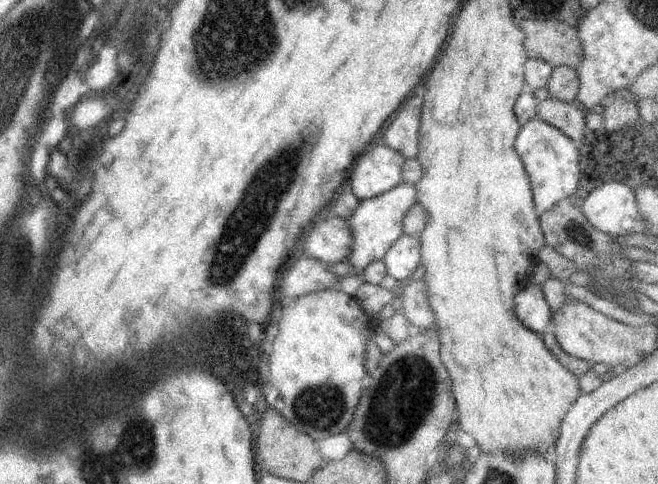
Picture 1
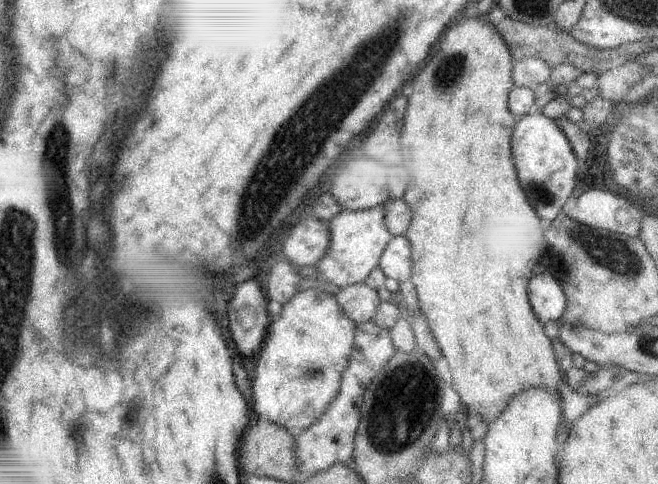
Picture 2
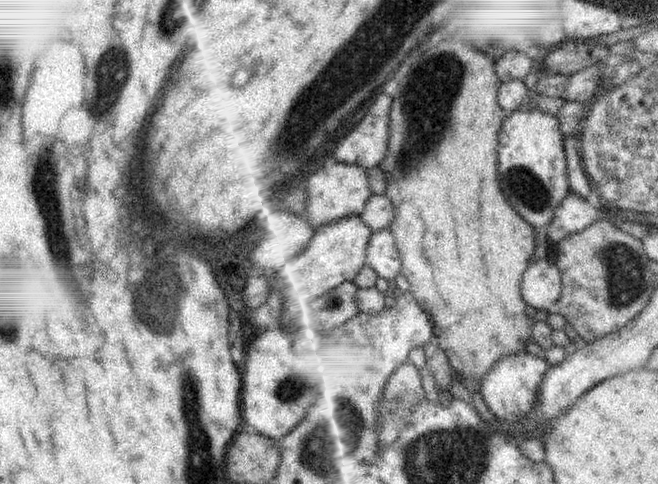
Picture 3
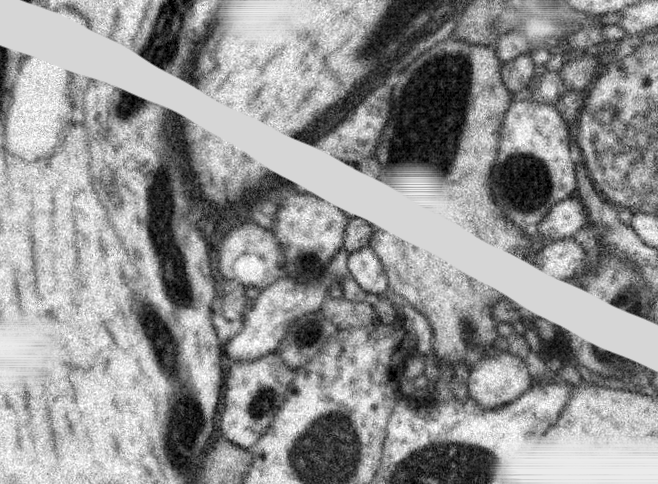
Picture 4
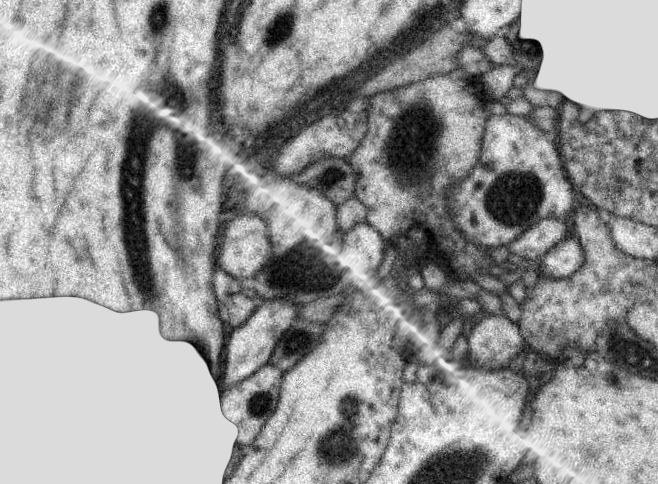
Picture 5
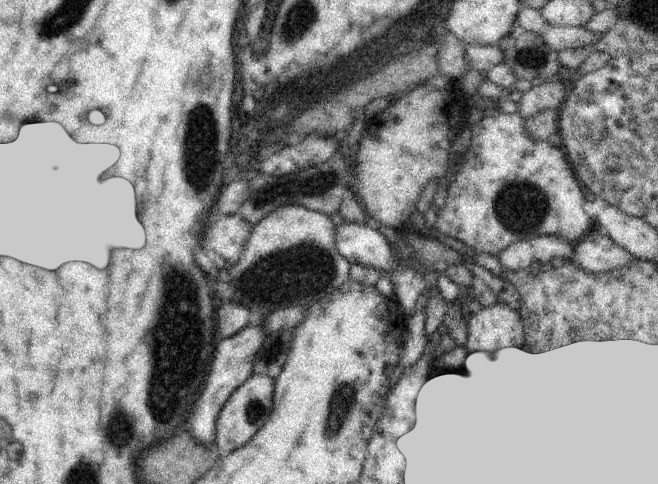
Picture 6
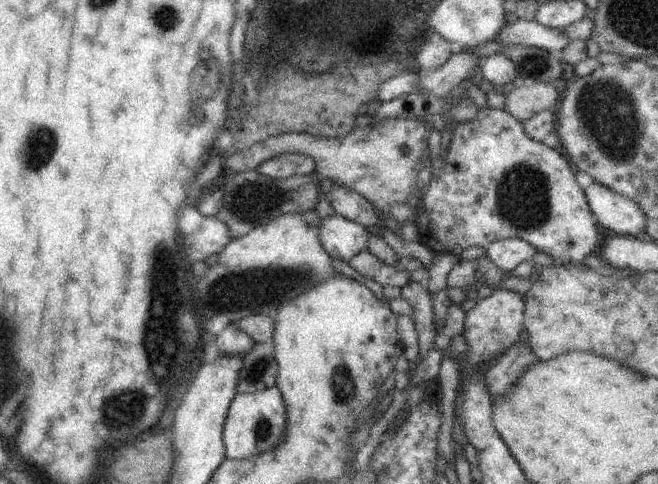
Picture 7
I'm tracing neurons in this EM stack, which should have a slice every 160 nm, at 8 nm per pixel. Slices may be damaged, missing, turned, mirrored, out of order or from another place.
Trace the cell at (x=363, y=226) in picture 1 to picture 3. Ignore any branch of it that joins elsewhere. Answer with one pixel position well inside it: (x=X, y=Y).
(x=336, y=253)

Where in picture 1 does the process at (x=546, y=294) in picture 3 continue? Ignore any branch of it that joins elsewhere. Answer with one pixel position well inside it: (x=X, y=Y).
(x=531, y=308)

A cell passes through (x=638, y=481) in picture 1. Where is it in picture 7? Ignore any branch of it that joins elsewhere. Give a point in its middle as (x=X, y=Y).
(x=578, y=425)

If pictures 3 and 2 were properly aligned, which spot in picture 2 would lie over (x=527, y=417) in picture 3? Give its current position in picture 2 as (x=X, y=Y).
(x=529, y=422)

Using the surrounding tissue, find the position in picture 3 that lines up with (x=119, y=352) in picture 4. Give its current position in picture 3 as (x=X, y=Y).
(x=126, y=346)

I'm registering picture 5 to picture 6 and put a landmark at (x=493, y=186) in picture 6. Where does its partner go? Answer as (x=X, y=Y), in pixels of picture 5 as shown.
(x=488, y=182)

